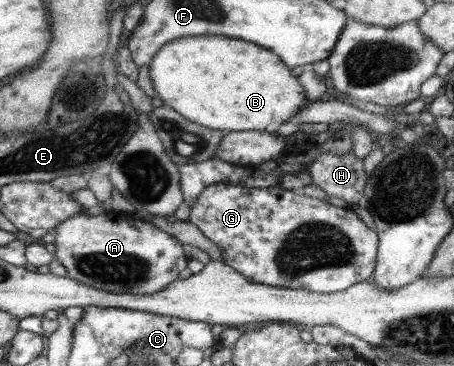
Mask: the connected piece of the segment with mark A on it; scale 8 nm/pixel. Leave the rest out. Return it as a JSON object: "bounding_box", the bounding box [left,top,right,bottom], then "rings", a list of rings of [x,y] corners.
{"bounding_box":[52,209,189,294],"rings":[[[110,209],[89,216],[83,212],[65,219],[52,230],[56,257],[64,265],[67,276],[112,293],[153,294],[176,282],[189,257],[177,236],[145,221],[137,214]]]}

